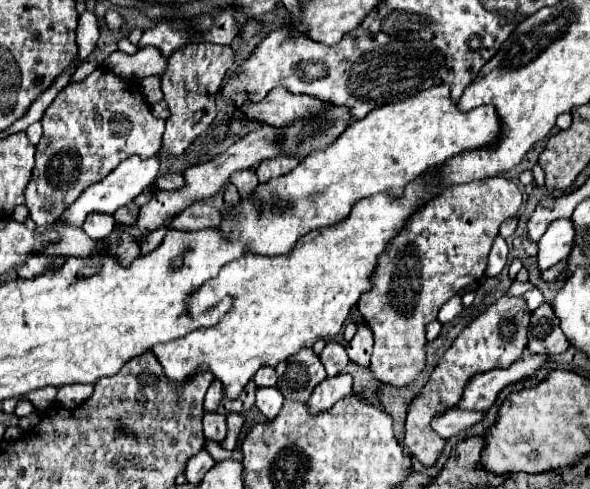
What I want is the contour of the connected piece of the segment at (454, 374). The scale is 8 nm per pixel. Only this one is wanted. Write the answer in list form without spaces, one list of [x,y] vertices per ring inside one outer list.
[[[503,295],[501,299],[497,299],[497,303],[493,303],[485,313],[481,313],[471,325],[467,325],[457,335],[455,343],[439,359],[437,367],[433,369],[421,393],[417,393],[409,405],[407,419],[405,419],[405,443],[403,443],[405,455],[413,455],[423,467],[433,467],[437,463],[439,455],[445,449],[447,439],[439,437],[433,431],[431,421],[451,411],[461,401],[463,385],[467,385],[467,381],[473,375],[487,373],[491,369],[505,369],[513,361],[517,361],[517,357],[521,357],[523,349],[527,347],[529,317],[531,313],[525,307],[523,299]]]

